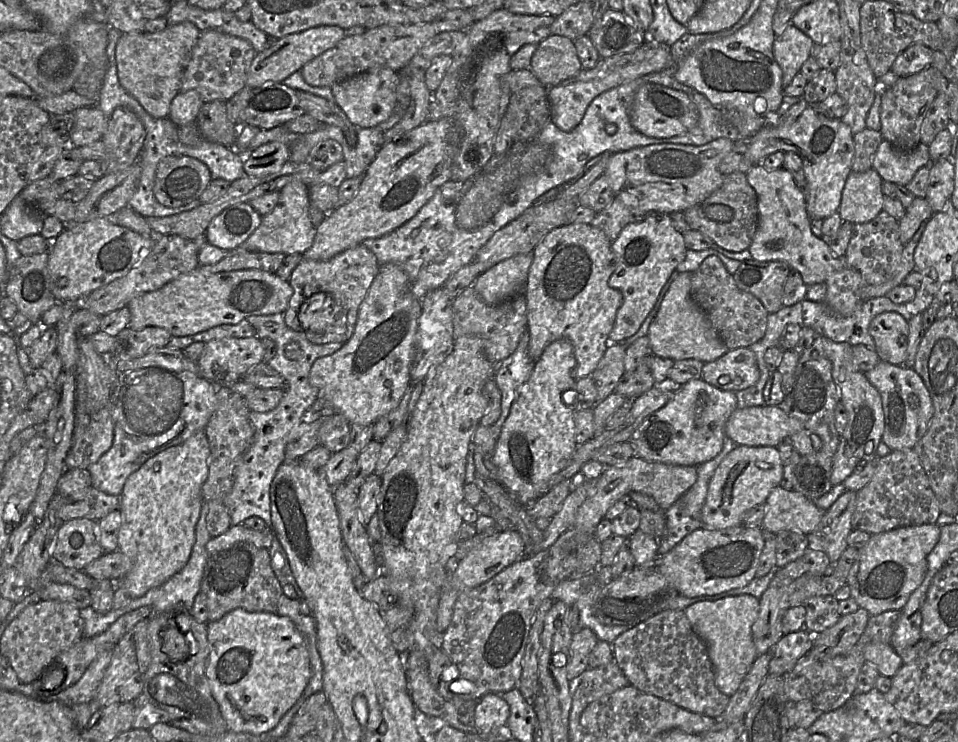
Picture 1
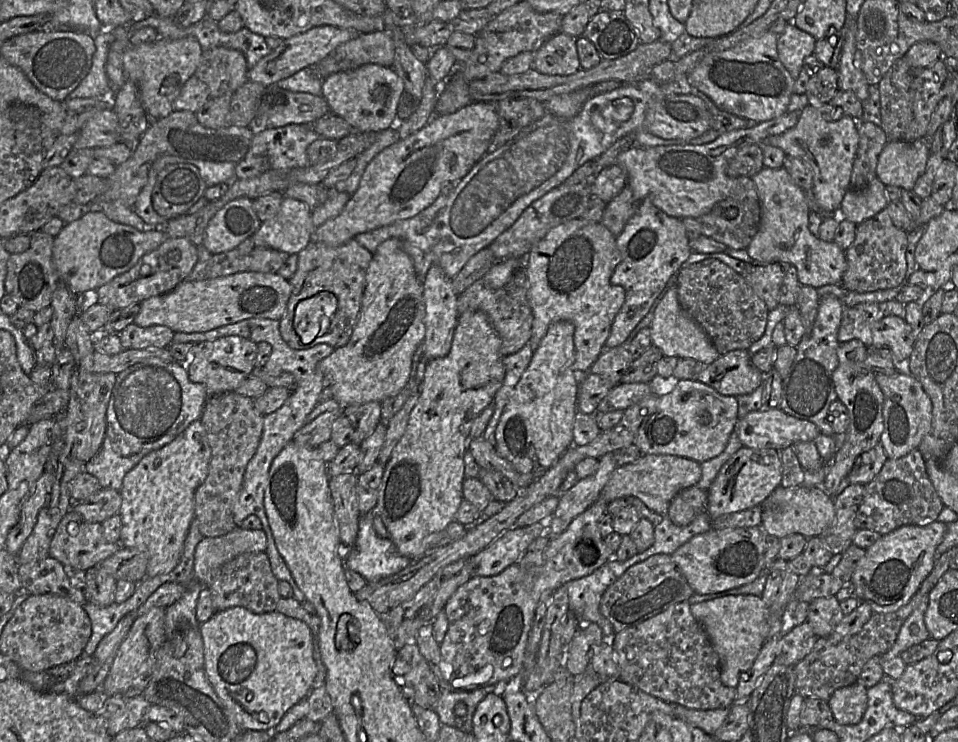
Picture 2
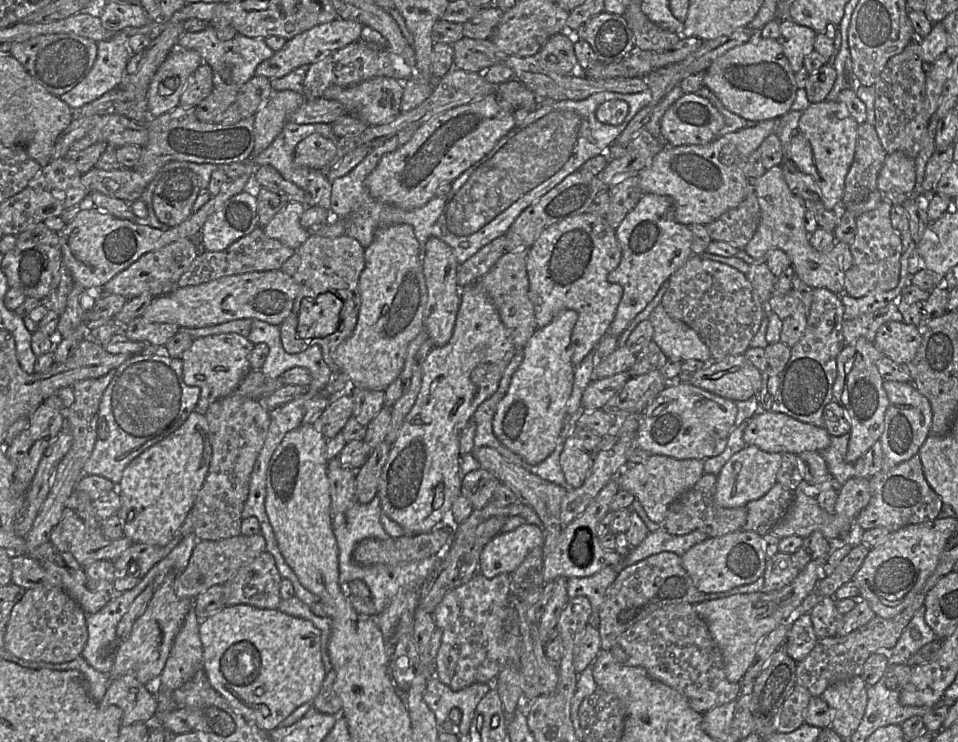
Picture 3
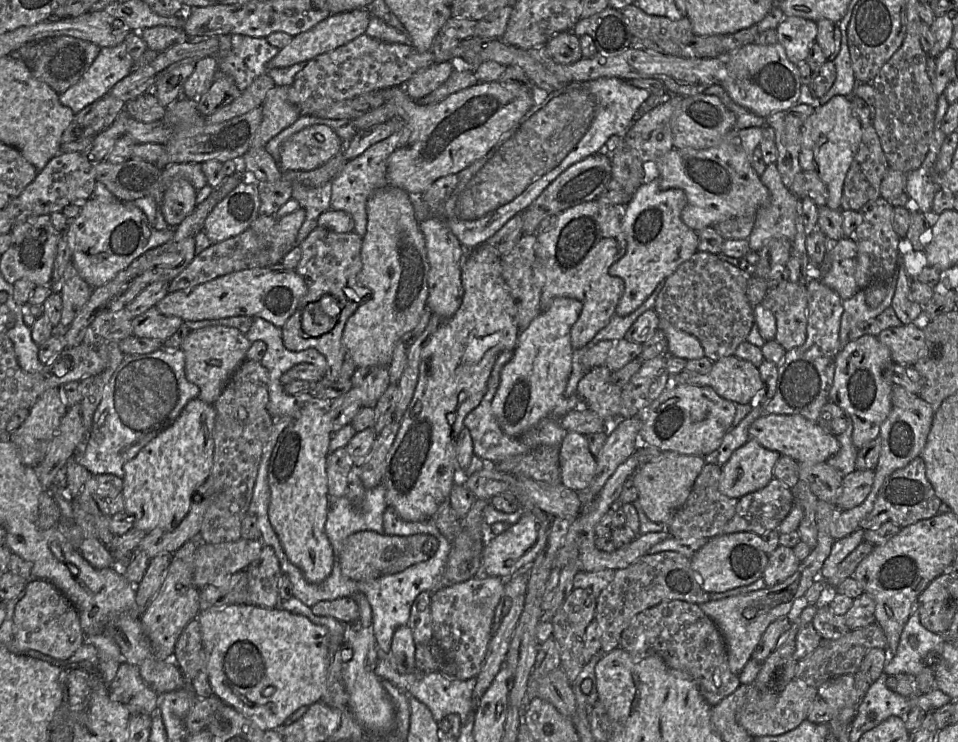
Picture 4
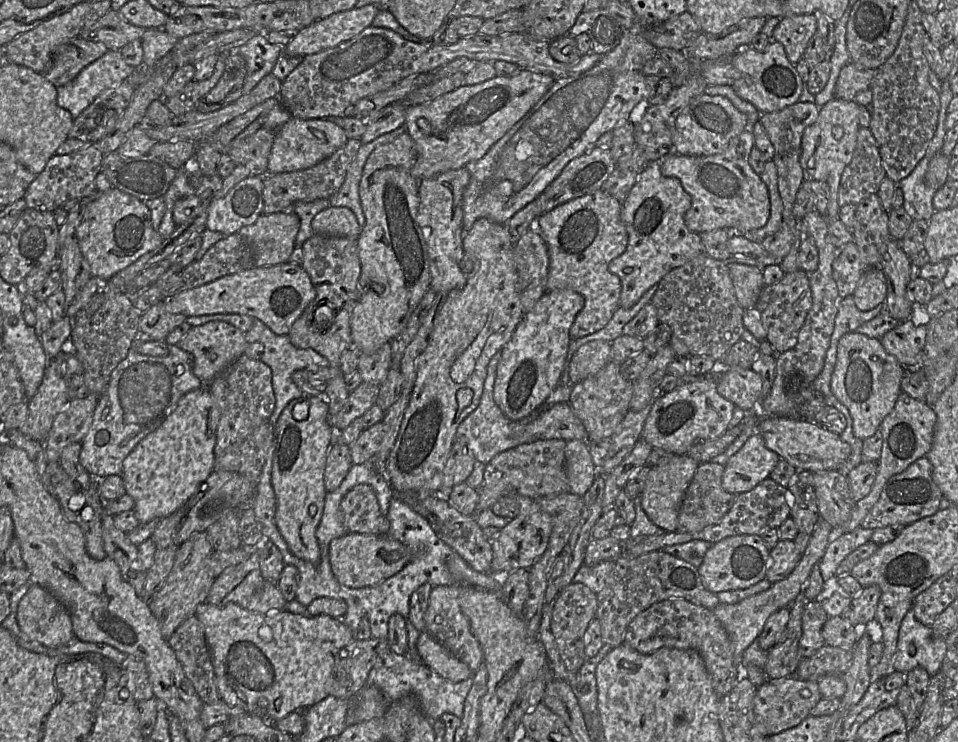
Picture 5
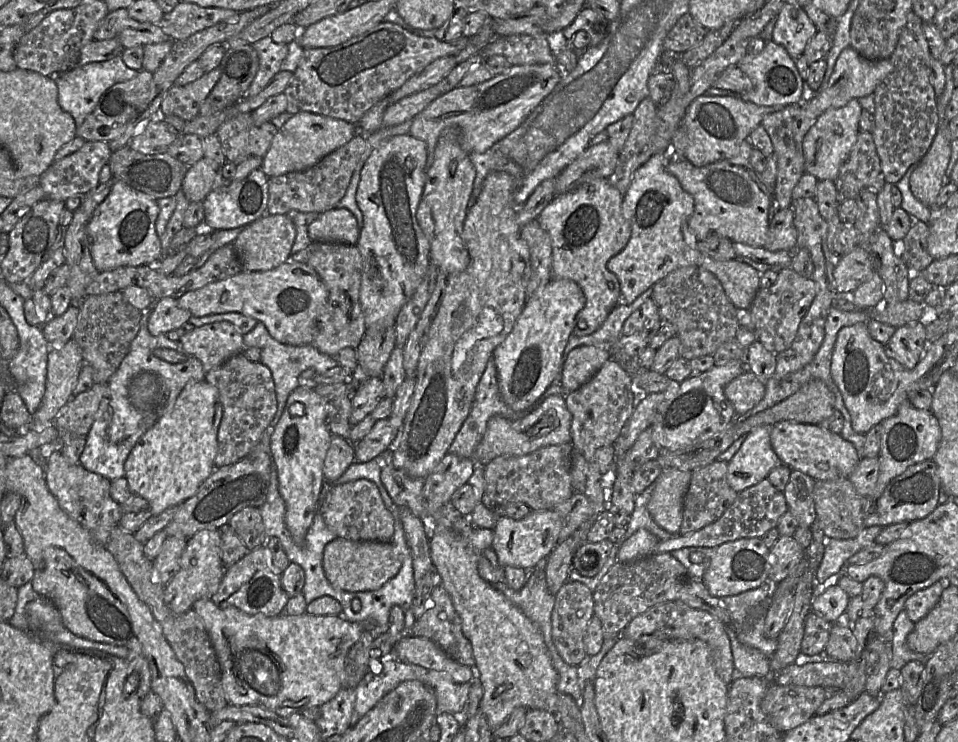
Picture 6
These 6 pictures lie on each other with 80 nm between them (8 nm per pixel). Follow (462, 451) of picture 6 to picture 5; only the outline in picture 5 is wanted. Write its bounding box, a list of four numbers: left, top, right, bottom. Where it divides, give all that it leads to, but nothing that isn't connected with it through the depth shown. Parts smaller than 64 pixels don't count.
[455,352,572,464]

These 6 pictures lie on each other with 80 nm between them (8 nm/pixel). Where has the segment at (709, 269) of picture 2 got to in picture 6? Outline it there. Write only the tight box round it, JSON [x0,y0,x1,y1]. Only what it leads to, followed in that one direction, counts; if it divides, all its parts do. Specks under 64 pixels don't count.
[652,266,740,360]

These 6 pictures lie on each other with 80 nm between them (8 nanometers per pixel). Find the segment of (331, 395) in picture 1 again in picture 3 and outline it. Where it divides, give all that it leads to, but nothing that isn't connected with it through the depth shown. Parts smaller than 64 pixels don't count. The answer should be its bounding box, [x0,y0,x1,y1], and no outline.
[334,224,427,391]

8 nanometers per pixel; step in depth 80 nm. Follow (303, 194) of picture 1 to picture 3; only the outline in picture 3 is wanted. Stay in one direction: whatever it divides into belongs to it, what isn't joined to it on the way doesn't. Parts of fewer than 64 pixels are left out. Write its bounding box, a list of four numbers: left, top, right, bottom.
[262,202,312,251]

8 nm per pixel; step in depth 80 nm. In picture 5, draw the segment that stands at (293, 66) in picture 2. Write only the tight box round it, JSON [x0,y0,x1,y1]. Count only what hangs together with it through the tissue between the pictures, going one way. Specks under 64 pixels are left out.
[284,4,381,57]

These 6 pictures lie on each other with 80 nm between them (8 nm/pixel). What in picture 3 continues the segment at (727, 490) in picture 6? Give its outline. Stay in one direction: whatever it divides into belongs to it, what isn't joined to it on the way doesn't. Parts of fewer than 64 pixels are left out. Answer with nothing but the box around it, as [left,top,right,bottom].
[663,473,747,537]

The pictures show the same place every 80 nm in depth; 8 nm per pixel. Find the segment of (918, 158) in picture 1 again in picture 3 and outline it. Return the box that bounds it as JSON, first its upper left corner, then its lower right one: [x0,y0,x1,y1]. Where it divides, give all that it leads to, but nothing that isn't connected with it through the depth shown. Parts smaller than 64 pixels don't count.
[877,152,915,196]

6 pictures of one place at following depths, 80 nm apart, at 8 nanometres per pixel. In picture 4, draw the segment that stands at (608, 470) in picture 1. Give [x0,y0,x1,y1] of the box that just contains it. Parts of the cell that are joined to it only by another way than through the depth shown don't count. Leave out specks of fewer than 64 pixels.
[631,451,705,526]

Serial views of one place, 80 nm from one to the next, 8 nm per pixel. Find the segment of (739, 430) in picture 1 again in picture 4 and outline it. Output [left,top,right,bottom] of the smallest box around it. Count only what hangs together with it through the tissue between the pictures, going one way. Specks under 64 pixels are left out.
[749,412,840,464]

